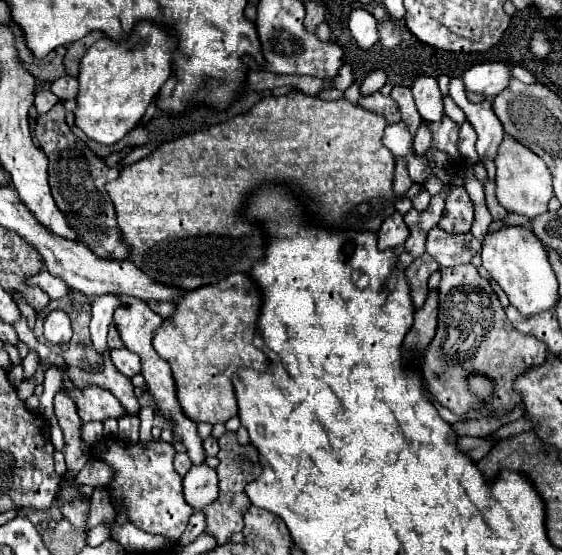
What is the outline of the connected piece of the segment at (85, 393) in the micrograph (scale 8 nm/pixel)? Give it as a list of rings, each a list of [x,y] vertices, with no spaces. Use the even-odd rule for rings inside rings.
[[[67,370],[63,374],[63,390],[69,394],[69,398],[77,404],[77,412],[83,422],[91,420],[107,420],[107,418],[121,418],[125,414],[121,402],[105,388],[99,386],[85,386],[83,390],[75,388],[71,382]]]

